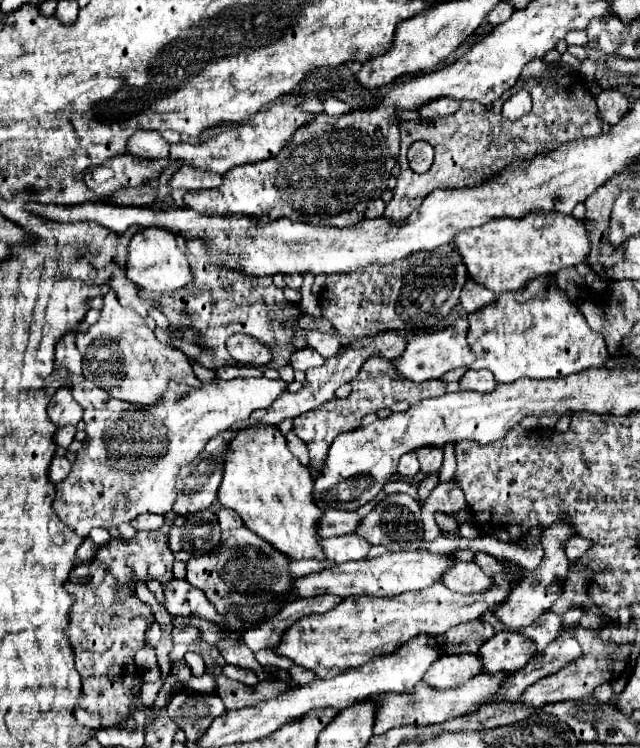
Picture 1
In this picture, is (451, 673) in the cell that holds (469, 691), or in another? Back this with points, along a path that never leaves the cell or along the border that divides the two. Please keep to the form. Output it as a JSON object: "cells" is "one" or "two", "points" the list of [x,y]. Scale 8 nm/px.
{"cells":"two","points":[[423,681],[429,684],[429,687],[438,690],[450,689],[459,686],[461,683],[482,672]]}

